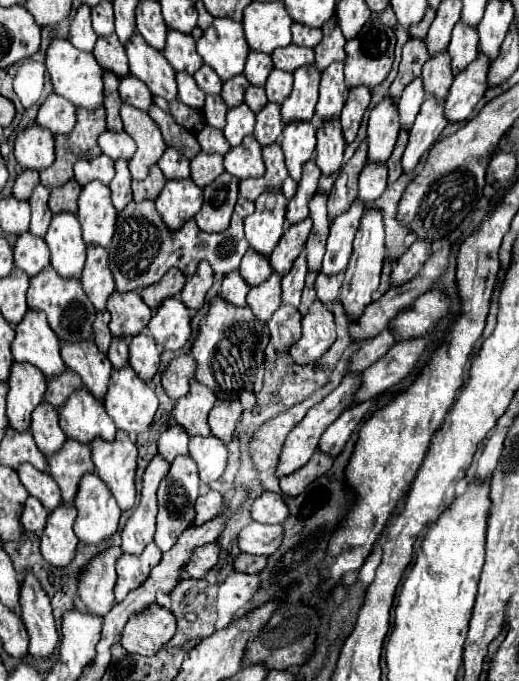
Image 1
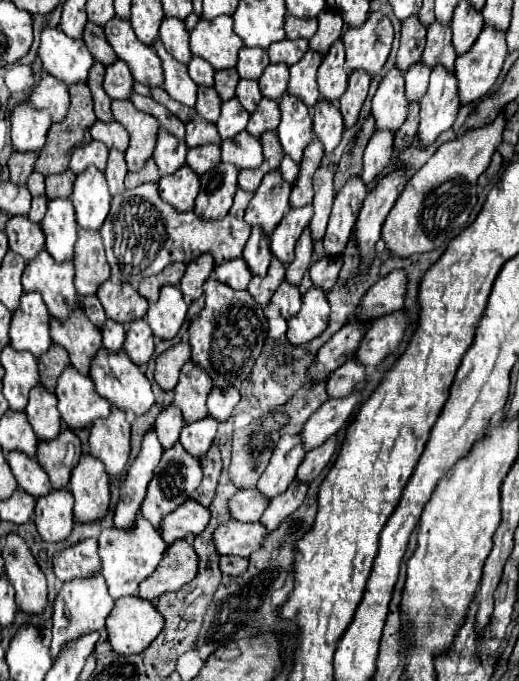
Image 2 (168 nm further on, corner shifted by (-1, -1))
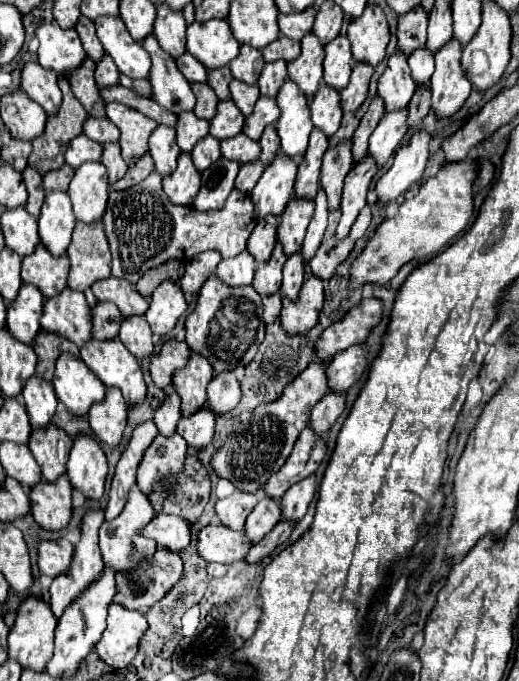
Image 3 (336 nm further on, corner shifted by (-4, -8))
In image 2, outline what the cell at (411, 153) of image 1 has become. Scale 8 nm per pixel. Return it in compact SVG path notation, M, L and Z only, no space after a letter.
M435 67L431 71L429 89L421 99L419 137L423 143L433 143L443 131L451 129L461 107L457 85L453 73L445 67Z

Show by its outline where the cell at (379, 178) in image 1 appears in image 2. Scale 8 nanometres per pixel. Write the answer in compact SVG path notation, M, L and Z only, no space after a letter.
M375 131L369 139L363 157L363 183L375 181L375 177L389 165L393 157L393 131Z

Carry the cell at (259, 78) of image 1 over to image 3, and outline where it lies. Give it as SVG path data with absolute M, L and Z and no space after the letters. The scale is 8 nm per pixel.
M242 46L240 54L230 62L230 70L236 80L242 80L246 84L256 84L262 68L266 66L262 52L254 50L252 46Z

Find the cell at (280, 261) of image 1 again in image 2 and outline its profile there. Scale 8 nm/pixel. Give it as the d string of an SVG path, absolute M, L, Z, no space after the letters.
M291 207L291 211L287 211L283 223L279 223L275 235L271 235L271 251L279 261L283 263L293 261L295 243L303 233L303 229L309 225L311 215L313 215L313 207L299 207L299 209Z

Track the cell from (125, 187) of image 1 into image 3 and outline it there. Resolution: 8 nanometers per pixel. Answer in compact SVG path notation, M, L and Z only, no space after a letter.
M104 144L104 154L102 154L102 164L108 170L108 180L110 184L118 182L120 178L124 178L128 166L120 156L120 146L118 144Z

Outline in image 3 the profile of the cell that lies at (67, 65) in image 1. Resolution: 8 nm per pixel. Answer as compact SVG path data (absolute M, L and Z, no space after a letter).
M56 22L40 24L36 30L40 40L38 48L38 62L46 70L54 70L56 74L64 76L78 70L86 58L82 50L82 42L76 30L64 30Z

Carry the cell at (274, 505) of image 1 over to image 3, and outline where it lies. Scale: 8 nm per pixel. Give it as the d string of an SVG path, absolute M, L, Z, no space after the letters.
M234 492L232 496L216 502L216 516L222 524L230 526L232 530L244 530L248 514L256 506L256 496L246 492Z

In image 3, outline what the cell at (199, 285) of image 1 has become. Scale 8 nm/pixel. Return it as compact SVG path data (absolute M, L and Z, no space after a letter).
M206 252L206 254L198 254L198 258L192 258L186 264L186 274L180 280L182 290L188 294L198 294L204 282L208 280L208 276L214 274L220 260L222 258L218 252Z

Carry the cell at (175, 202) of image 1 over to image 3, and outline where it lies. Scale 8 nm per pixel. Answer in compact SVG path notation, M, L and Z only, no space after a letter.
M186 152L180 154L178 168L174 170L174 174L170 174L162 180L162 188L172 204L192 206L192 202L200 190L200 174L192 164L190 154L186 154Z

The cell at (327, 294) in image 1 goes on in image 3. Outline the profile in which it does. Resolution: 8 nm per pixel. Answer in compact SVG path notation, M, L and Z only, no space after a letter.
M336 238L322 242L316 256L310 260L310 268L314 276L320 278L322 282L328 282L334 276L336 268L348 258L352 248L354 244L348 238L344 238L342 242L336 242Z

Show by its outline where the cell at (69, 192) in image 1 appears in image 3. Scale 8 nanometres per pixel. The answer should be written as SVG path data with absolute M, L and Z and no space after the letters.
M62 166L62 170L54 170L42 178L46 192L66 192L70 186L70 180L74 178L74 170L70 166Z

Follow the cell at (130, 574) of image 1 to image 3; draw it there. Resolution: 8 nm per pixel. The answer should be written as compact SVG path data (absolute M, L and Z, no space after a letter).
M138 486L132 488L130 492L130 498L122 510L122 514L118 518L114 518L112 522L104 522L100 526L100 550L102 550L102 558L104 558L104 564L108 568L112 568L116 574L124 574L128 578L134 578L136 570L142 566L142 564L148 564L152 562L154 558L154 552L156 552L156 542L150 540L150 538L144 538L140 534L140 530L154 518L154 508L150 506L148 498L138 490Z

